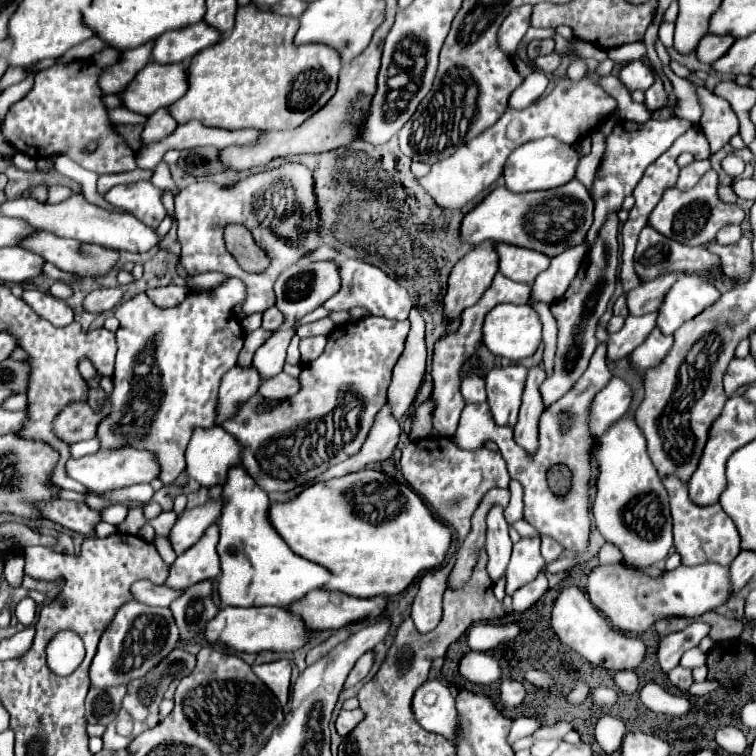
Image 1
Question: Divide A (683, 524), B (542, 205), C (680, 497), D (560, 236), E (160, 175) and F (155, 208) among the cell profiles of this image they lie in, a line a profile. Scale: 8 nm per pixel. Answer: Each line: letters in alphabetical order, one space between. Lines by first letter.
A C
B D
E
F

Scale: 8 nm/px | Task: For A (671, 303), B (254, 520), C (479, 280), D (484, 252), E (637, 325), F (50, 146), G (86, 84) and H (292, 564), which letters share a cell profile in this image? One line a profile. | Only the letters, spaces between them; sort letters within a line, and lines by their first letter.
A
B H
C D
E
F G

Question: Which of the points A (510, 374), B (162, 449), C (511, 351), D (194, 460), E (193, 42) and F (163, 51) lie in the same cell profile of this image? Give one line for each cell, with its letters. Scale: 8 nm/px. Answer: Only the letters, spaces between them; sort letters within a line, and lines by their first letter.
A
B
C
D
E F

